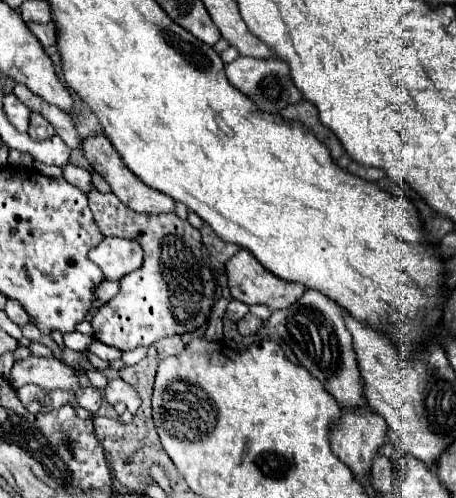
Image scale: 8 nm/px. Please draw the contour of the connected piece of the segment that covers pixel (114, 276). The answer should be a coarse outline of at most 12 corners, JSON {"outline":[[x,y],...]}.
{"outline":[[103,238],[89,252],[105,280],[141,266],[143,250],[125,238]]}

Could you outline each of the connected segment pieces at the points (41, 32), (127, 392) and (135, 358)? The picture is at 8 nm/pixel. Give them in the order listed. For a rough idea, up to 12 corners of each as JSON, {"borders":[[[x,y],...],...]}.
{"borders":[[[31,22],[29,30],[43,48],[55,44],[55,26]],[[121,378],[109,380],[105,398],[109,404],[125,402],[135,414],[141,400],[133,386]],[[135,348],[123,352],[125,366],[137,364],[147,354],[147,348]]]}

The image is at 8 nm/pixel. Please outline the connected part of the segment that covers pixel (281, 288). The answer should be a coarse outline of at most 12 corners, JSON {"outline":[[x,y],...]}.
{"outline":[[249,250],[227,264],[229,290],[245,304],[291,306],[305,286],[273,276]]}

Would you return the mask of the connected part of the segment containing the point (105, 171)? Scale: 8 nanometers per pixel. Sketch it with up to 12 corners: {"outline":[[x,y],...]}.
{"outline":[[103,134],[83,138],[89,164],[135,212],[173,212],[175,200],[143,184]]}

